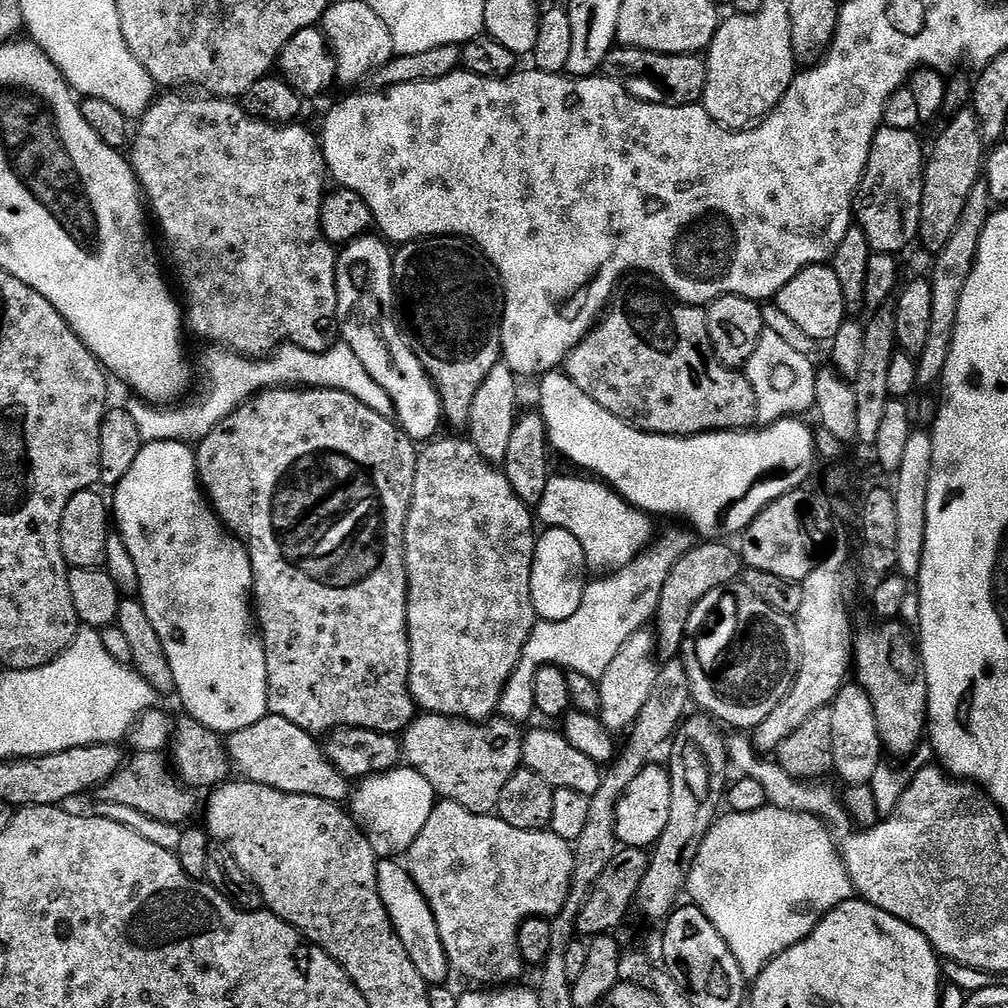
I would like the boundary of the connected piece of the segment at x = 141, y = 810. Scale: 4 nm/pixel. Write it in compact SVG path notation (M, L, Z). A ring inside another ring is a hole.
M132 752L118 774L98 789L99 803L126 806L126 810L138 810L138 814L146 814L146 818L163 824L187 825L196 812L197 793L177 777L165 758L158 752Z

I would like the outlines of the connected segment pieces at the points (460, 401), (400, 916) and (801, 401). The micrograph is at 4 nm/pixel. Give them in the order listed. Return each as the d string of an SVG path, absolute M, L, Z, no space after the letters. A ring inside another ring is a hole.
M429 238L402 244L392 258L396 315L410 350L440 395L444 420L452 428L467 429L471 403L490 370L501 363L500 327L504 321L504 288L496 268L475 244L459 238Z
M381 859L376 865L376 873L378 874L378 894L386 906L388 917L402 946L406 946L406 954L410 954L410 962L414 962L418 974L422 974L422 978L428 981L429 985L443 985L447 981L444 979L450 976L450 965L440 941L438 926L434 922L434 914L426 898L418 890L414 878L399 859Z
M764 331L762 338L758 338L758 347L755 348L754 354L750 354L746 365L746 375L750 386L754 386L754 398L758 402L757 421L761 425L767 426L786 420L789 418L800 418L805 414L803 412L812 412L816 402L816 373L817 365L812 365L813 361L807 356L798 354L787 342L778 334L770 331Z

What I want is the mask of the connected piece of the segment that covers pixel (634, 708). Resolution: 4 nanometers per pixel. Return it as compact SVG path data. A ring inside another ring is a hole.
M647 627L640 628L630 634L626 642L622 642L622 650L618 650L618 655L610 661L610 666L606 666L606 674L598 677L602 694L598 719L602 727L613 734L627 733L642 714L642 706L646 706L659 673L656 633Z

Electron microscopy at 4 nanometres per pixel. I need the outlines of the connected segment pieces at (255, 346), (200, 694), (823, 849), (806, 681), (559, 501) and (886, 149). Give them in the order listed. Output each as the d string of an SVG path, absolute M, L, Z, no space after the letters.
M168 90L163 94L157 95L152 101L148 111L139 117L138 124L140 129L135 129L134 135L130 140L130 163L132 172L136 176L136 180L140 183L141 193L146 201L147 207L150 209L151 219L160 227L160 232L164 235L164 244L168 247L168 260L176 267L176 280L180 283L179 291L182 293L182 308L186 313L186 328L189 333L192 332L196 336L201 336L204 340L212 340L213 345L219 346L221 349L236 353L237 356L247 356L249 358L263 358L272 355L281 344L290 343L298 346L302 350L310 352L324 352L331 348L338 340L338 325L336 323L336 311L338 310L338 294L336 293L336 257L337 249L327 240L320 229L320 207L326 195L326 187L324 188L324 176L326 180L326 165L324 163L324 154L322 151L321 141L308 128L303 128L303 123L295 124L267 124L261 120L254 120L249 116L248 112L235 99L221 98L218 96L209 96L207 94L192 94L196 96L187 96L184 90Z
M178 440L166 442L145 443L144 449L138 454L134 466L126 473L126 478L114 489L114 524L118 527L118 534L126 542L126 550L130 550L134 558L134 566L138 569L140 591L138 599L146 606L146 618L154 626L154 634L162 641L162 650L166 650L166 658L170 662L170 670L174 674L176 683L175 695L180 696L180 704L185 708L191 719L197 720L212 732L231 734L238 730L246 730L246 726L254 726L268 711L268 675L266 674L266 654L264 642L258 631L257 621L254 619L254 585L252 582L252 563L248 557L248 549L241 540L236 539L220 522L219 516L208 503L196 475L196 453L189 445Z
M771 806L754 810L754 814L721 815L706 834L698 858L694 858L686 892L691 903L710 918L714 930L722 934L722 942L730 946L730 954L738 958L738 966L742 966L746 978L760 976L775 956L811 934L826 913L853 899L850 874L831 835L828 825L816 816Z
M836 546L802 582L802 606L794 617L800 643L800 669L784 701L770 710L757 728L751 729L752 746L761 754L775 754L778 746L782 746L810 714L831 705L849 679L854 664L854 627L848 613L848 576L844 573L847 568L848 552Z
M556 474L549 478L546 482L546 490L538 505L539 523L544 528L570 530L570 534L574 534L574 538L578 538L578 543L582 545L589 569L601 568L601 573L608 574L617 568L625 568L630 562L638 559L644 553L645 548L653 543L653 517L643 512L641 508L636 508L633 504L625 502L614 489L599 479L589 478L584 474L576 475L580 476L559 476Z
M882 126L872 139L870 158L854 201L855 223L865 232L872 252L900 254L903 248L917 243L926 163L926 144L924 148L918 137L910 130Z

